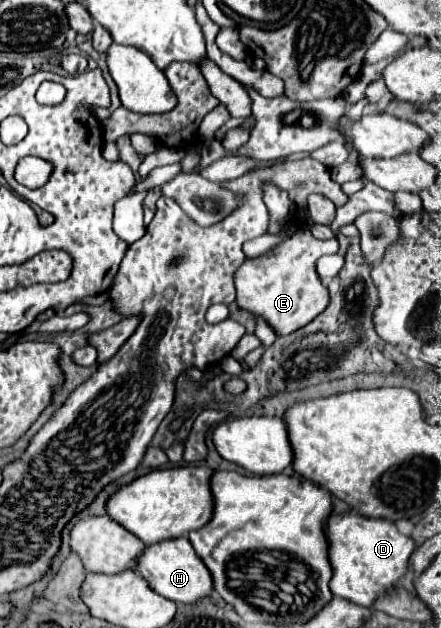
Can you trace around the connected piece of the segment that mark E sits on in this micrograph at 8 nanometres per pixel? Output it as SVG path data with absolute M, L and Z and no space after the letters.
M298 230L292 238L276 244L270 252L246 258L234 272L236 304L244 310L256 310L264 314L266 322L272 322L276 334L290 334L300 326L306 326L328 306L328 290L316 278L314 264L324 254L338 252L338 240L316 240L310 230Z

